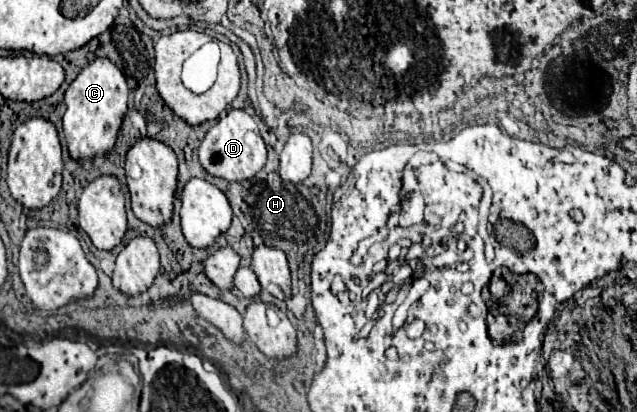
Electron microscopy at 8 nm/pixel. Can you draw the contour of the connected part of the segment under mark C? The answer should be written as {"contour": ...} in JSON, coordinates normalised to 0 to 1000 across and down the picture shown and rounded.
{"contour":[[[152,141],[124,175],[102,223],[105,267],[99,282],[99,330],[115,388],[146,383],[149,374],[165,374],[177,359],[190,296],[199,277],[199,233],[199,194],[171,141]]]}

